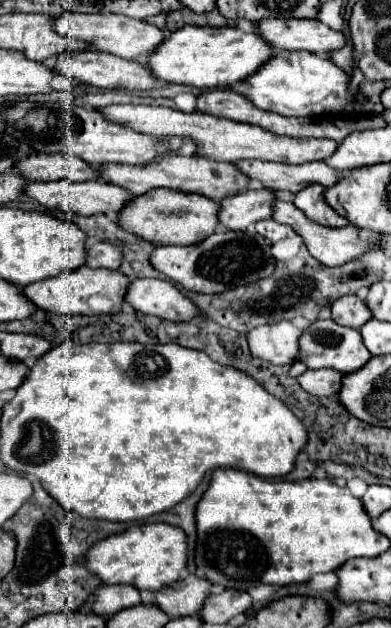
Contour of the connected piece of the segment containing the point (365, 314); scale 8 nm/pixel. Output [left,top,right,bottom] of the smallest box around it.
[331,295,371,329]

